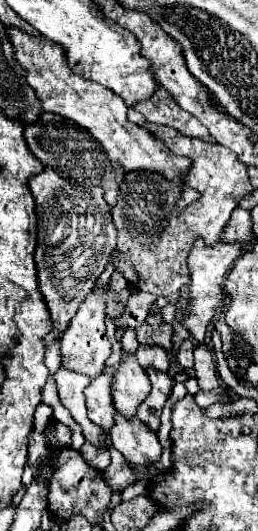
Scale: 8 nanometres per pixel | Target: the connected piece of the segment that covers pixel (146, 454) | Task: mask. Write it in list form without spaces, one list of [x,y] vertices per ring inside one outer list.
[[[122,413],[114,415],[114,427],[108,431],[112,439],[112,447],[118,449],[130,465],[146,465],[150,475],[156,475],[152,467],[154,461],[160,459],[162,447],[158,437],[148,425],[144,425],[138,417],[126,419]]]

